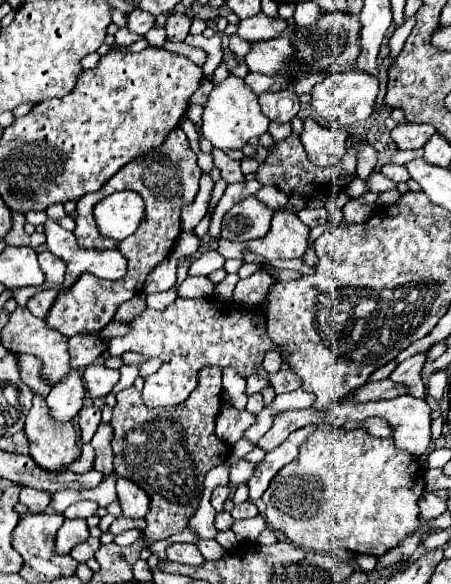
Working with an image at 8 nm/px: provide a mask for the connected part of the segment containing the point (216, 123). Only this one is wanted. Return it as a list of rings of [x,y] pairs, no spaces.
[[[230,74],[220,84],[212,86],[202,114],[202,132],[204,136],[220,150],[236,148],[240,150],[252,136],[260,136],[268,130],[268,118],[262,114],[256,94],[244,84],[244,78]]]

